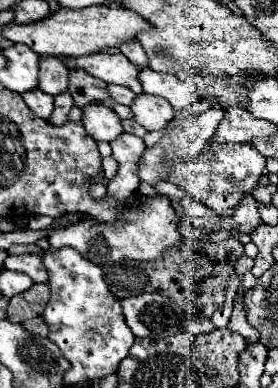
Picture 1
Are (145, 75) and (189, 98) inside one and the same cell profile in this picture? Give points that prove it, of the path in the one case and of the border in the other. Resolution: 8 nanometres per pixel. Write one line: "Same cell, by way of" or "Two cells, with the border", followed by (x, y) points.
Same cell, by way of (179, 96)

